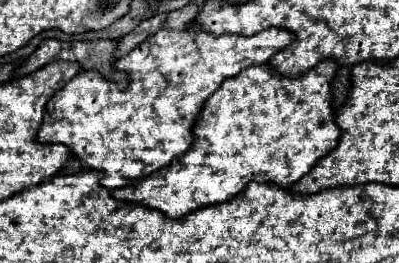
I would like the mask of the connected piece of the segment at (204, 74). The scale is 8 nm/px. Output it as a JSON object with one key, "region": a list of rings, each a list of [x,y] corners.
{"region":[[[160,29],[150,35],[144,43],[132,49],[126,57],[116,61],[116,69],[126,71],[132,83],[126,89],[120,89],[114,81],[106,79],[98,71],[82,71],[72,81],[66,83],[50,101],[48,113],[40,127],[38,141],[42,143],[64,143],[72,149],[72,153],[90,169],[104,171],[104,179],[100,181],[108,189],[118,189],[128,183],[140,181],[140,177],[148,177],[154,171],[160,171],[178,159],[192,145],[192,127],[206,103],[206,99],[222,85],[224,79],[238,75],[242,69],[258,63],[266,63],[280,49],[294,43],[294,35],[286,29],[266,29],[252,37],[238,35],[222,35],[216,37],[204,29]]]}

